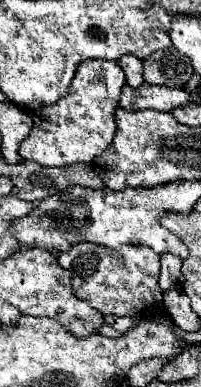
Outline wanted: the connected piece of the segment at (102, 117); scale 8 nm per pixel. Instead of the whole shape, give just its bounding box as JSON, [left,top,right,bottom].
[18,58,126,166]

